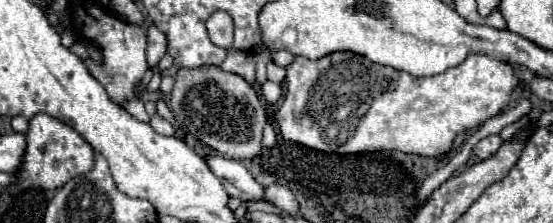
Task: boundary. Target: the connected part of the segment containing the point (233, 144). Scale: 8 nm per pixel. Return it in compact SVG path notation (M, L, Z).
M218 65L178 69L170 95L170 109L196 139L226 157L254 159L262 151L262 129L268 115L256 89L236 73L222 71Z

